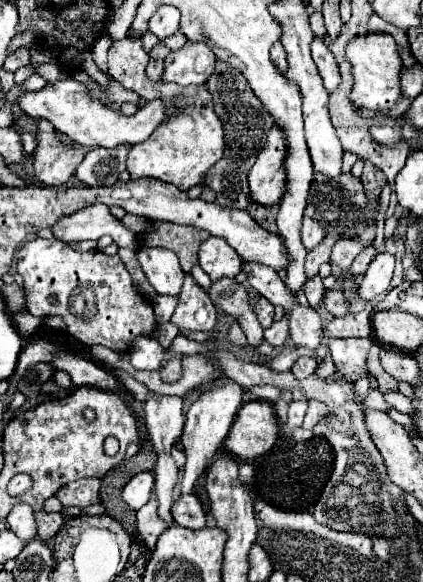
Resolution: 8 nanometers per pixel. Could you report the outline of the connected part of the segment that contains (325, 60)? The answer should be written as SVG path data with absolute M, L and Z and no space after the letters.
M316 38L310 44L310 50L312 50L312 60L318 66L318 74L324 80L324 88L328 92L334 92L340 86L340 82L342 82L340 70L338 70L338 62L334 60L332 52L324 46L324 42L320 38Z

